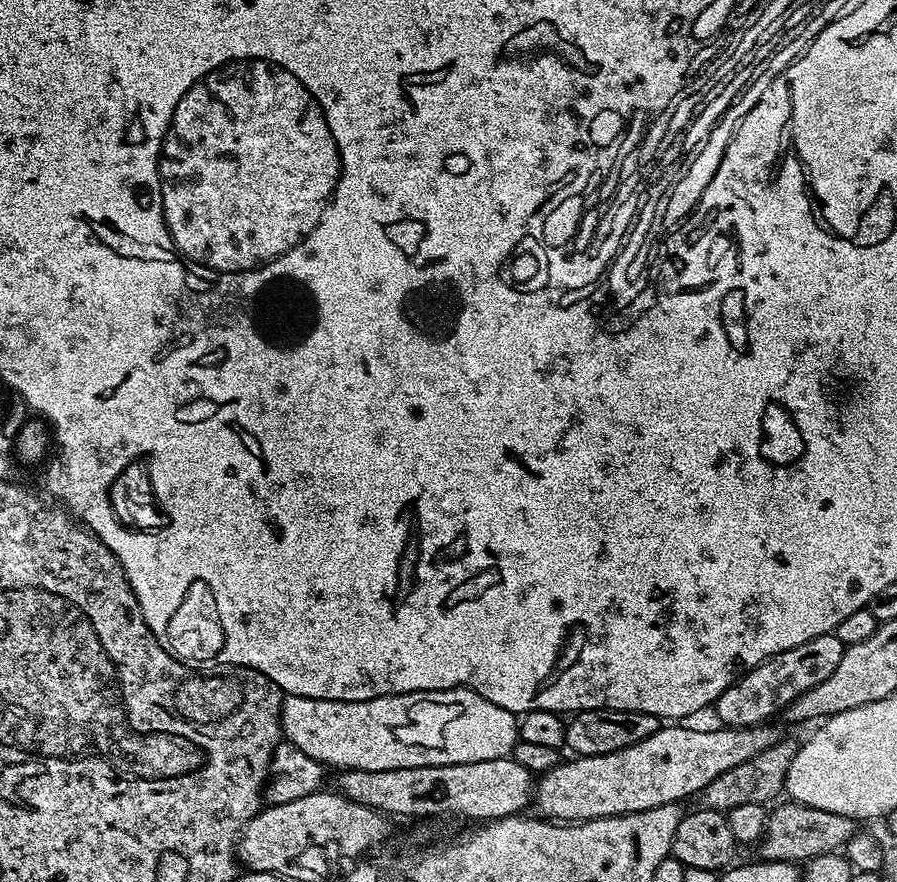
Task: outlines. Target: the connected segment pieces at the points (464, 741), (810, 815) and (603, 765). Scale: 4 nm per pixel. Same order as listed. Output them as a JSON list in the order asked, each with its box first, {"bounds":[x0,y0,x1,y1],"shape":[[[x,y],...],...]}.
[{"bounds":[280,688,520,770],"shape":[[[471,688],[411,692],[373,700],[319,700],[293,696],[281,702],[280,716],[287,743],[298,746],[298,750],[310,754],[310,758],[335,770],[402,770],[418,766],[490,762],[490,758],[511,757],[520,734],[517,713],[494,706],[494,702],[482,698],[482,694]]]},{"bounds":[758,803,858,862],"shape":[[[777,803],[771,809],[768,824],[764,827],[764,837],[758,845],[761,861],[807,862],[815,856],[830,856],[839,853],[847,845],[849,838],[858,831],[857,821],[850,816],[818,810],[805,804],[787,803]]]},{"bounds":[534,722,782,822],"shape":[[[765,722],[756,724],[752,728],[716,726],[713,732],[707,732],[704,728],[662,726],[654,734],[650,734],[650,738],[642,742],[634,742],[634,746],[626,746],[610,754],[565,759],[556,768],[539,777],[534,788],[534,808],[540,811],[539,815],[545,820],[579,822],[654,810],[654,806],[679,804],[687,801],[687,796],[695,797],[706,786],[710,786],[710,782],[718,778],[718,774],[726,774],[726,770],[734,770],[734,766],[742,766],[742,762],[762,754],[762,750],[770,750],[770,746],[774,746],[782,739],[782,732],[779,732],[774,725],[775,723]]]}]

